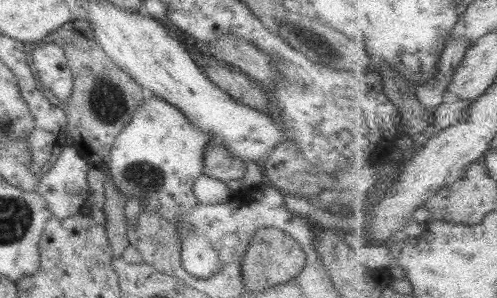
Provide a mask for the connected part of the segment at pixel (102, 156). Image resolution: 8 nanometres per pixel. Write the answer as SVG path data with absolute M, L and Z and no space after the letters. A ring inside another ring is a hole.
M72 18L45 36L43 43L55 43L55 45L62 47L67 65L72 73L73 87L71 87L71 95L67 104L59 103L59 99L39 83L37 73L33 69L31 53L39 43L27 41L23 44L23 52L37 89L41 91L49 103L54 106L59 104L63 108L68 121L67 132L75 135L86 147L87 157L85 159L91 165L100 161L108 163L109 151L115 137L131 119L137 106L146 98L146 93L138 83L133 81L133 78L130 78L109 59L109 56L97 45L93 31L84 21ZM61 39L63 39L63 43L61 43Z

